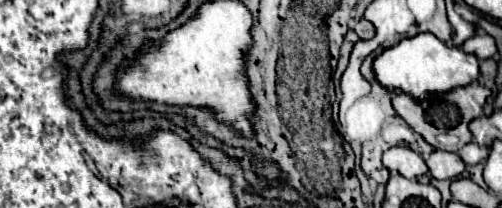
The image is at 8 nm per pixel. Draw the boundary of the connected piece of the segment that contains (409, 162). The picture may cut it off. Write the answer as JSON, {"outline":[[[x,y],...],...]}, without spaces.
{"outline":[[[392,147],[384,153],[382,163],[390,171],[398,171],[406,179],[416,179],[428,171],[424,159],[408,147]]]}

